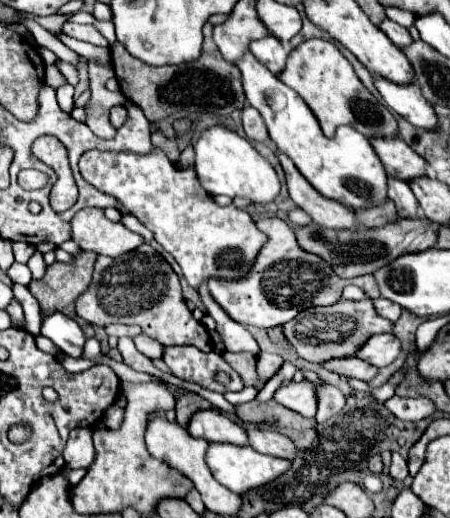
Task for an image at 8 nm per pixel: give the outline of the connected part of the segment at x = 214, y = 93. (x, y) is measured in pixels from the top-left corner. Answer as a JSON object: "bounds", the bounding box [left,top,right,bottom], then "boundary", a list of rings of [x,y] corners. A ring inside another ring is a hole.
{"bounds":[111,24,245,122],"boundary":[[[211,24],[203,28],[203,50],[197,62],[179,64],[179,66],[149,66],[137,58],[133,58],[123,44],[115,42],[111,46],[111,62],[119,82],[121,92],[127,100],[137,104],[149,122],[157,122],[175,112],[213,112],[221,116],[229,116],[235,110],[245,106],[245,94],[241,86],[241,74],[235,64],[225,62],[217,46],[213,46]]]}

